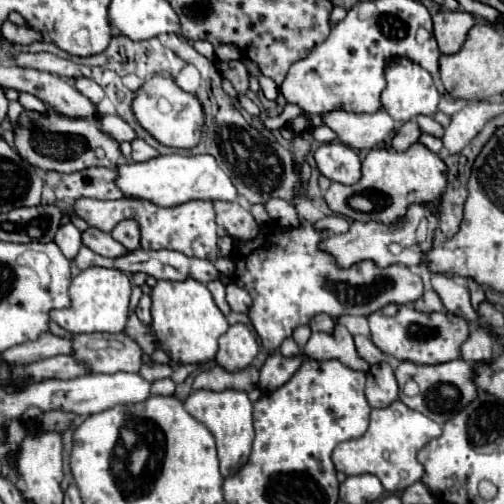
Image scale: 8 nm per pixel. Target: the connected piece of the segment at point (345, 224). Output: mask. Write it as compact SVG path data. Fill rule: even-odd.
M325 216L313 224L317 230L323 232L333 232L333 234L343 234L349 230L349 220L343 216Z

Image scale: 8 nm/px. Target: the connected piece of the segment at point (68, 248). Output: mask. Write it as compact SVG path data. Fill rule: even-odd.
M69 222L69 224L61 226L59 232L55 234L55 244L59 246L59 250L63 252L65 258L73 260L81 248L81 232L77 232L77 228Z

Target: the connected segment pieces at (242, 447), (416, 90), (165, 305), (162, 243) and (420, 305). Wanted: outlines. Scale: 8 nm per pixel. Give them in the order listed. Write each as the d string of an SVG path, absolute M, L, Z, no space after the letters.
M195 390L187 396L183 406L195 420L199 420L213 434L217 444L221 474L227 478L233 472L237 472L247 462L253 444L253 416L251 416L253 404L249 396L241 390L223 390L223 392Z
M393 58L387 64L385 78L387 78L387 88L381 94L381 104L395 122L407 122L419 114L427 114L427 116L435 114L441 94L437 92L431 74L423 70L419 64L411 62L409 58Z
M193 278L183 282L157 280L151 288L151 328L157 334L161 348L181 364L205 364L211 362L217 354L217 340L227 332L229 324L221 310L215 306L209 288Z
M79 198L75 202L77 216L83 218L87 224L111 232L119 222L123 220L135 220L141 230L141 246L145 250L177 250L187 256L195 258L207 258L217 260L219 248L217 248L217 224L215 224L215 210L213 202L207 200L193 200L185 202L175 208L161 208L147 200L135 200L135 198L121 198L121 200L93 200L93 198Z
M425 292L417 302L415 302L415 308L419 312L425 312L425 314L431 314L431 312L441 312L443 310L443 304L441 304L441 298L435 294L435 292Z

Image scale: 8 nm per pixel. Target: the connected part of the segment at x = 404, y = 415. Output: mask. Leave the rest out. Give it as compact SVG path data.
M393 402L387 408L375 408L371 412L369 430L361 438L341 442L333 450L333 464L339 472L353 474L375 474L387 492L403 492L413 482L421 480L423 466L417 462L417 452L435 436L441 434L441 426L425 414L407 408L403 402Z

